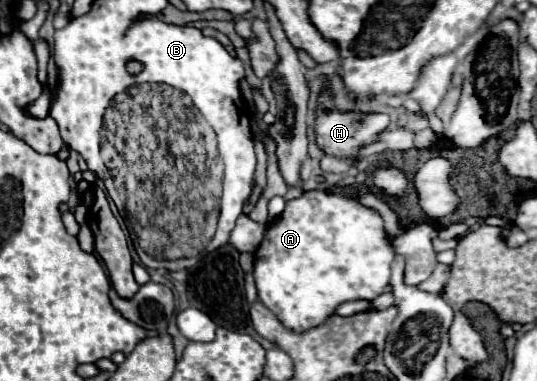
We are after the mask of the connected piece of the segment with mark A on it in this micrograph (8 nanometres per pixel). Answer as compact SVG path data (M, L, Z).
M313 189L287 201L285 211L269 221L265 237L255 251L253 277L259 301L269 311L275 313L275 307L289 307L289 323L325 323L325 319L333 313L331 307L339 307L341 303L355 299L373 301L381 295L389 285L389 265L393 257L393 245L383 229L383 219L375 209L341 193Z

